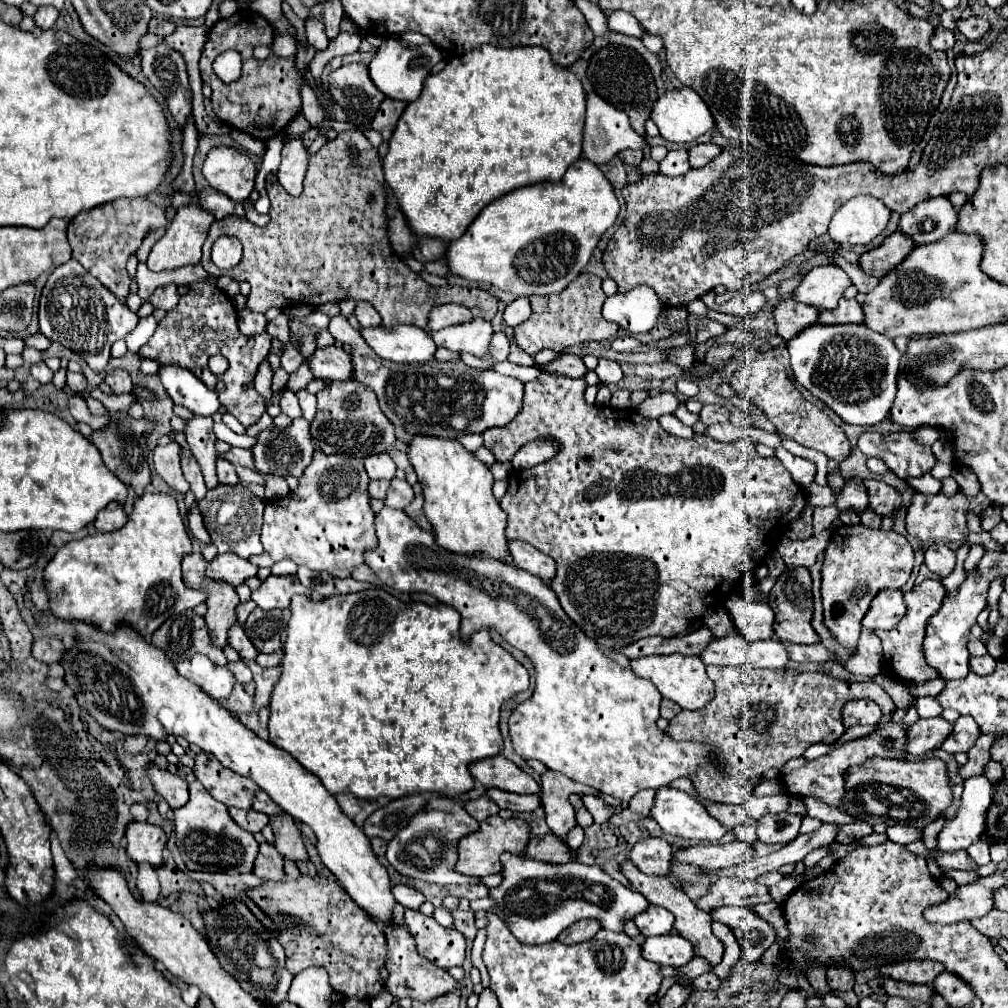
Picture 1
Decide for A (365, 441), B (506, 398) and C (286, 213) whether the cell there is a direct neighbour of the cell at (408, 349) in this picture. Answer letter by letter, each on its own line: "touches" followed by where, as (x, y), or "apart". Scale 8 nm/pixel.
A: apart
B: touches (387, 358)
C: touches (403, 323)

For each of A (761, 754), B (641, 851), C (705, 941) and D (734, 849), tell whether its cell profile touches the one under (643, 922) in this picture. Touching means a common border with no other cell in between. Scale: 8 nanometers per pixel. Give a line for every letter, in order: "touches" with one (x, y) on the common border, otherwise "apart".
A: apart
B: apart
C: touches (668, 910)
D: apart

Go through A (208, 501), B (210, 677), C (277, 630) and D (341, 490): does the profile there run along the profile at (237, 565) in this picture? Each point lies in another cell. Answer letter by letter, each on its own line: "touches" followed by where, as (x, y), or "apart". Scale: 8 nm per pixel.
A: touches (235, 554)
B: apart
C: apart
D: touches (254, 563)

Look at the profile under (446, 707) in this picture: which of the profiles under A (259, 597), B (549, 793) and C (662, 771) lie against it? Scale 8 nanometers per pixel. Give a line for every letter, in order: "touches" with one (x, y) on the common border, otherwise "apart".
A: touches (293, 596)
B: apart
C: touches (459, 622)

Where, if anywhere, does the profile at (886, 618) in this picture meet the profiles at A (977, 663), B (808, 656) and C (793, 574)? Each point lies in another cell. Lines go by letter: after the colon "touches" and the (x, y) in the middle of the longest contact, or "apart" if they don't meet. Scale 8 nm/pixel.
A: apart
B: apart
C: apart

